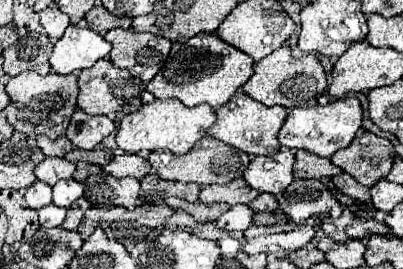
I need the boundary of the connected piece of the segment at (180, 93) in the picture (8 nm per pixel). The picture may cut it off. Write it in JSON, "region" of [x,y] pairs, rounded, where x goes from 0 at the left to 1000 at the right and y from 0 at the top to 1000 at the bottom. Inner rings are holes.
{"region":[[[491,123],[462,160],[427,160],[422,204],[397,257],[397,271],[362,316],[362,331],[387,368],[422,368],[437,361],[457,390],[501,390],[516,383],[531,405],[551,398],[576,346],[586,346],[630,271],[630,227],[605,190],[566,167],[531,123]]]}

